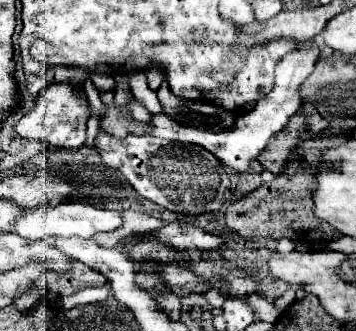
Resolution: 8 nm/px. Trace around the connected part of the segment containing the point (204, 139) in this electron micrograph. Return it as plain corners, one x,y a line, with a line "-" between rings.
313,40
297,42
297,48
293,52
289,52
287,56
283,56
283,60
277,64
277,68
275,68
275,84
273,84
271,92
265,98
261,98
253,106
253,110
249,110
243,116
239,116
235,120
235,124
229,130
223,130
223,132
209,132
209,130
195,128
195,126
181,126
175,120
171,120
169,116
165,116
165,114
155,114
149,124
137,122
131,116
131,112
121,112
117,106
113,106
113,92
101,92
103,103
111,106
111,110
101,120
101,126
109,134
115,134
117,138
119,136
123,138
125,134
153,134
153,136
159,136
159,138
165,138
165,140
177,140
177,142
197,144
197,146
209,150
211,154
215,154
223,164
227,164
235,172
249,174
249,172
253,172
251,170
251,162
265,148
267,140
273,134
277,134
279,130
283,130
285,124
289,122
289,118
301,108
303,100
299,96
299,88
307,80
307,76
313,72
317,58
319,58
319,48
317,48
317,44

